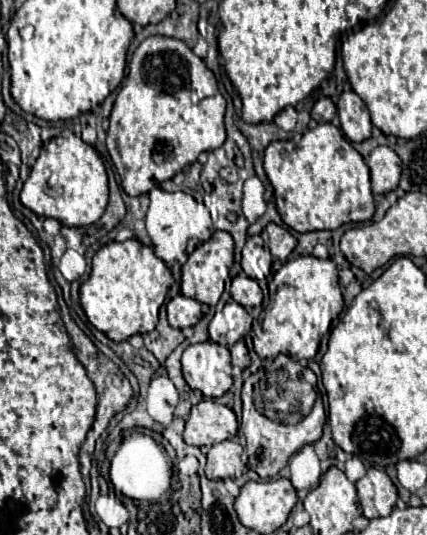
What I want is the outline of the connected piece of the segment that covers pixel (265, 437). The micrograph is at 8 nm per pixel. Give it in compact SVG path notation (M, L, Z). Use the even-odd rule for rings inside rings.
M260 369L256 373L252 374L242 386L241 399L242 399L242 421L239 427L239 431L242 431L245 437L246 445L245 449L248 452L248 466L262 478L272 478L272 476L278 476L278 472L286 466L288 458L298 452L302 446L306 444L312 444L316 442L320 436L322 436L322 428L324 428L324 422L326 422L326 412L324 412L324 406L322 406L322 398L316 400L312 412L300 420L298 424L292 424L292 426L286 426L288 432L280 432L280 422L272 422L268 420L266 416L262 416L256 408L254 408L253 401L253 386L257 384L260 377L265 376L265 371Z

